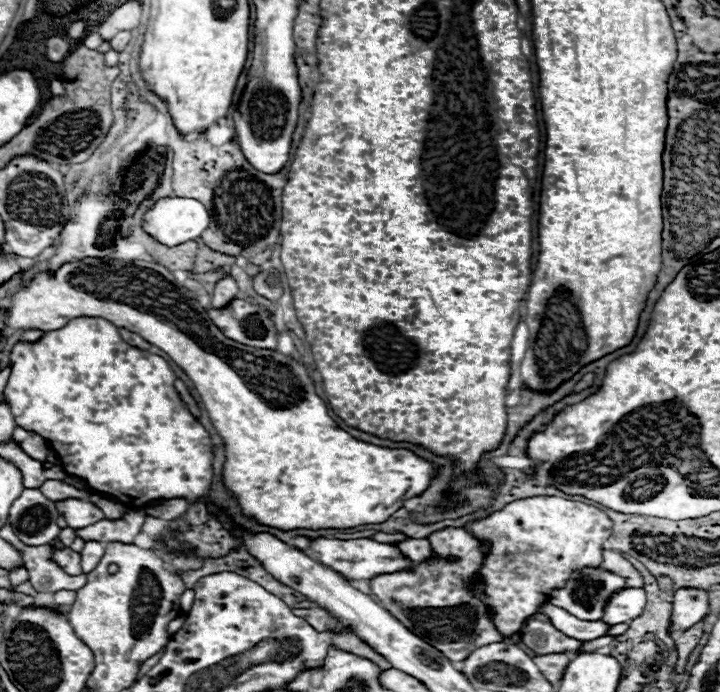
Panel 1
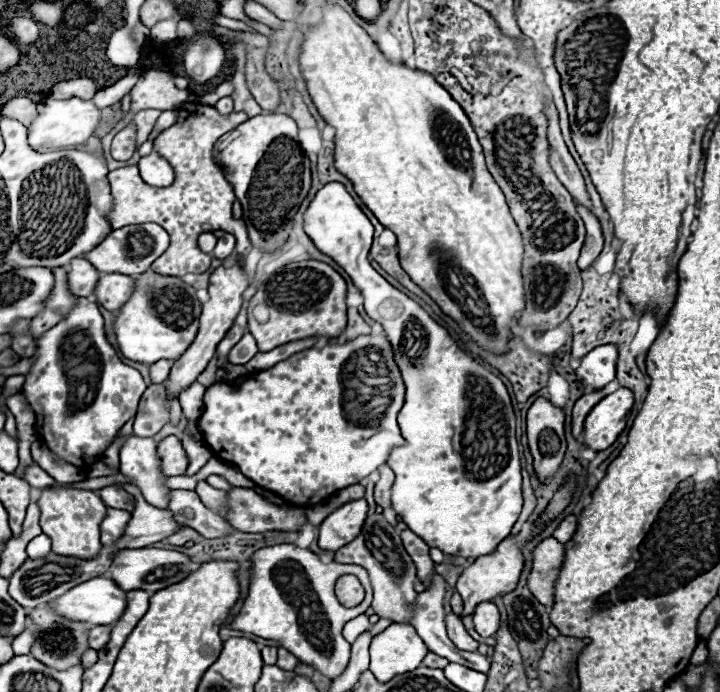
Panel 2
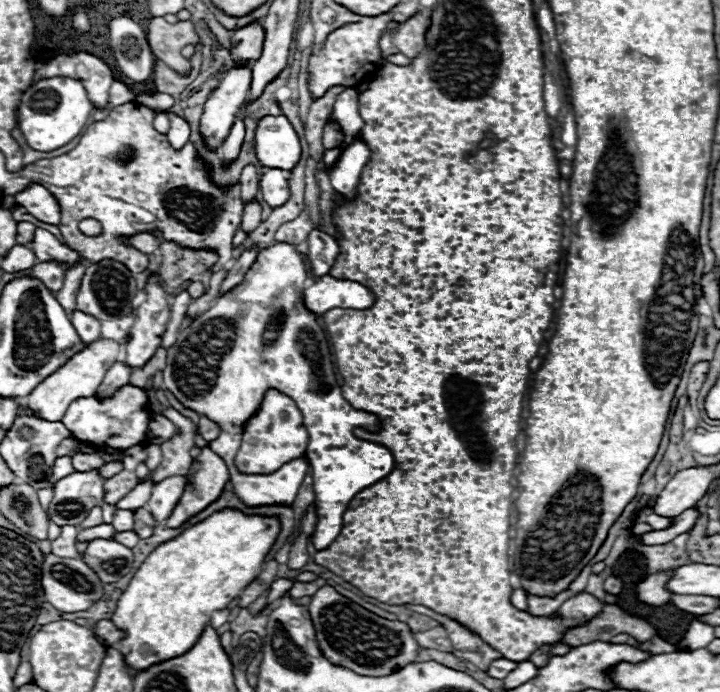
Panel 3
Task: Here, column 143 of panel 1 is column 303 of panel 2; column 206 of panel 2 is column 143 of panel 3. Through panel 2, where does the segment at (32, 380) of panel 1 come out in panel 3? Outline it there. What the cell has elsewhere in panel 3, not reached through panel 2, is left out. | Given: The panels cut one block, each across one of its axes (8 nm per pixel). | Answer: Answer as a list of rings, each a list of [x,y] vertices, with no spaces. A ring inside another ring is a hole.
[[[126,384],[110,398],[90,396],[74,400],[74,404],[70,404],[70,408],[66,410],[62,422],[66,424],[66,428],[70,428],[76,440],[94,444],[96,448],[114,448],[122,452],[132,446],[148,442],[148,422],[150,422],[148,396],[144,388]]]

